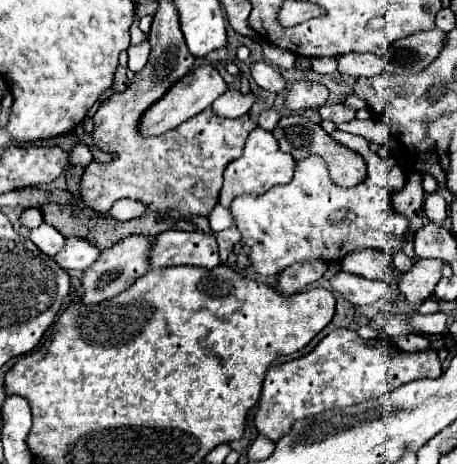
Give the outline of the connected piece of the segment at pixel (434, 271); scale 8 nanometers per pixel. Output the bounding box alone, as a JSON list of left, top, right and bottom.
[399,260,441,308]

